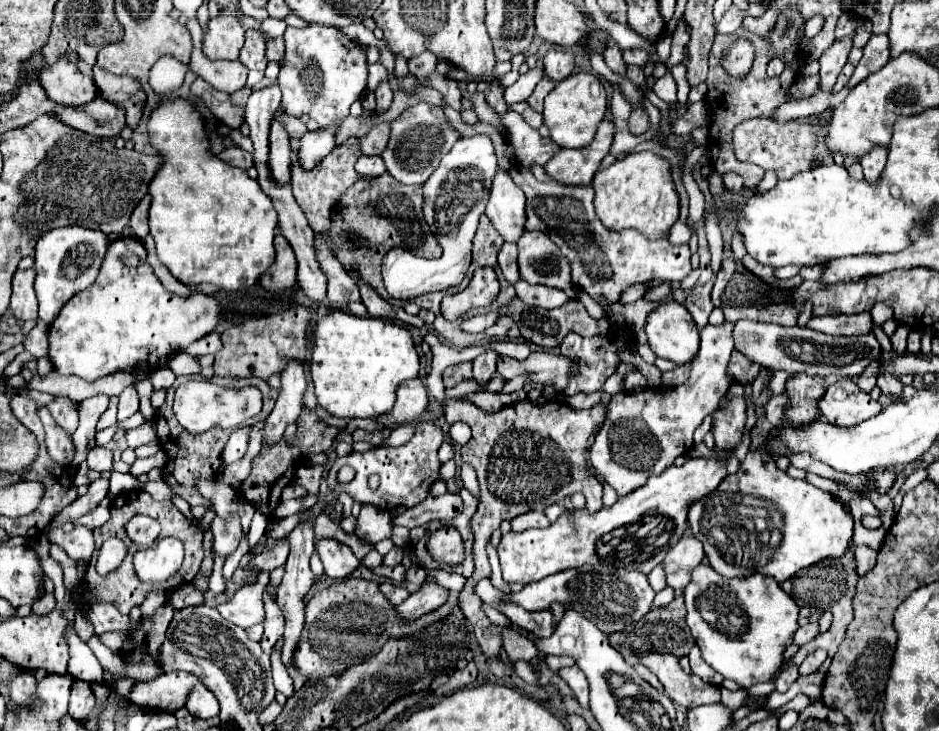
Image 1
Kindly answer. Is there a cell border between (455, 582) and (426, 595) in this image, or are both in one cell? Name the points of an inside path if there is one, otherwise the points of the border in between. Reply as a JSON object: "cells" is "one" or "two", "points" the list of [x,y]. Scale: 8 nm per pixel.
{"cells":"two","points":[[428,579],[435,580],[435,582],[438,582],[440,585],[446,587],[446,589],[449,589],[449,599]]}

